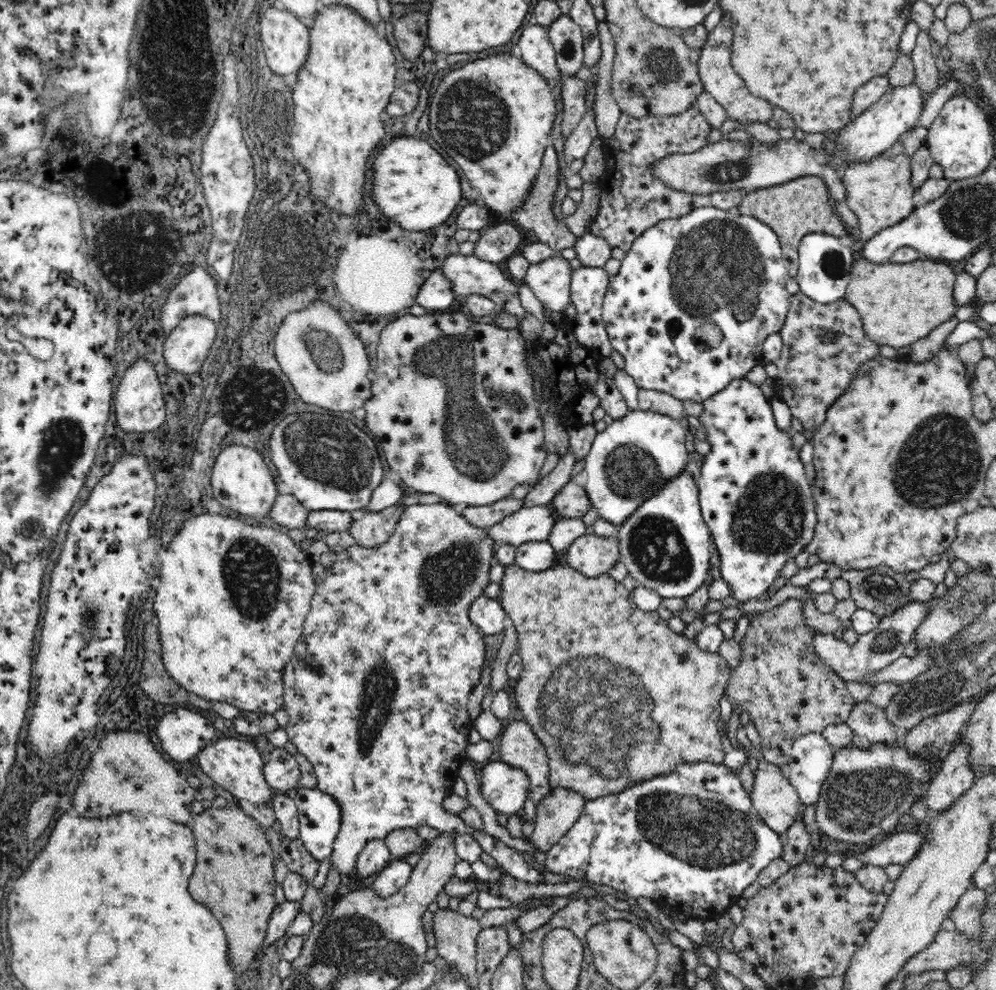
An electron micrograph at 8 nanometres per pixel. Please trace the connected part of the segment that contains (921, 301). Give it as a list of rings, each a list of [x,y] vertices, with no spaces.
[[[862,258],[852,266],[844,300],[858,310],[864,332],[872,342],[900,350],[930,336],[936,328],[956,316],[954,284],[956,274],[946,262],[920,258],[910,264],[872,264]]]

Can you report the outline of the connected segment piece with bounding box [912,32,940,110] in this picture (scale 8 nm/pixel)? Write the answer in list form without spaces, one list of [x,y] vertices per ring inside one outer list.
[[[926,32],[920,34],[920,40],[916,42],[916,50],[912,54],[912,62],[916,68],[916,84],[922,88],[922,108],[926,110],[928,96],[940,86],[940,72],[936,68],[936,46],[928,38]]]

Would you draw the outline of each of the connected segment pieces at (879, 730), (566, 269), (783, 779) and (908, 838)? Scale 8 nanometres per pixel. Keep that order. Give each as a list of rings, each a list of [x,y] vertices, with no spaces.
[[[872,702],[856,704],[846,724],[854,732],[856,748],[868,750],[874,744],[896,744],[896,726],[886,718],[884,710]]]
[[[552,256],[548,260],[532,264],[522,284],[526,284],[538,296],[548,314],[564,312],[566,306],[572,304],[570,298],[572,272],[574,270],[568,260],[564,260],[562,256]]]
[[[764,756],[758,762],[752,804],[758,810],[758,816],[776,834],[788,832],[802,808],[802,800],[790,784],[784,768],[770,764]]]
[[[900,830],[894,832],[886,838],[882,838],[880,842],[874,842],[870,850],[866,850],[862,856],[858,856],[858,860],[862,860],[864,864],[872,864],[878,868],[886,868],[892,864],[898,866],[908,866],[914,856],[918,856],[926,832],[912,832],[912,830]]]

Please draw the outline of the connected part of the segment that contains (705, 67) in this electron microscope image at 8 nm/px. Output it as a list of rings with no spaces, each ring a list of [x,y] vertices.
[[[722,16],[718,26],[708,34],[708,42],[704,48],[700,48],[700,80],[706,92],[710,92],[716,102],[720,102],[726,112],[728,120],[736,120],[740,124],[752,124],[760,122],[766,124],[772,118],[774,106],[768,100],[762,100],[758,96],[752,96],[744,84],[744,80],[734,72],[730,56],[732,56],[732,46],[734,46],[734,34],[732,34],[732,20],[728,16]]]

